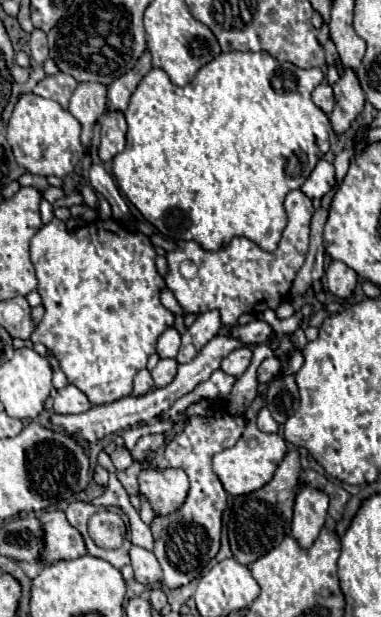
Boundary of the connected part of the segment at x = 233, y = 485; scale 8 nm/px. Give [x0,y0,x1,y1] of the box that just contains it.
[212,398,288,496]

